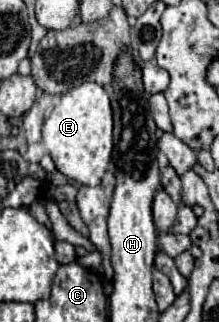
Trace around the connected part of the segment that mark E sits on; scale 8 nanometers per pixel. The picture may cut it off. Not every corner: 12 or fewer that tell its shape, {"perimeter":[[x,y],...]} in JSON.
{"perimeter":[[104,88],[64,92],[42,126],[58,172],[100,184],[112,152]]}

